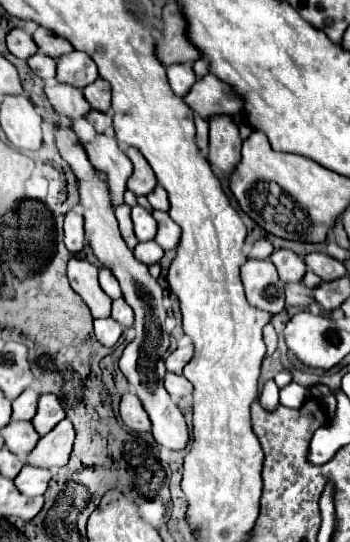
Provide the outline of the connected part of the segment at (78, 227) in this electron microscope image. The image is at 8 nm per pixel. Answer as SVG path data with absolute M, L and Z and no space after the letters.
M69 210L65 214L65 246L77 254L83 248L83 216L75 210Z

